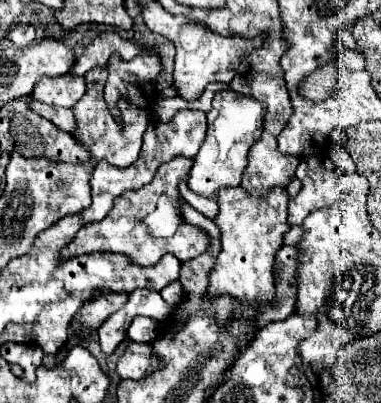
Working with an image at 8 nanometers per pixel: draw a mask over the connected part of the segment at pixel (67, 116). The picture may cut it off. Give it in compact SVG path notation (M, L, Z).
M31 99L29 107L33 107L35 113L41 113L41 117L49 119L55 127L63 129L63 131L73 131L75 123L73 123L73 111L65 109L65 107L49 107L45 103L37 103L37 99Z

